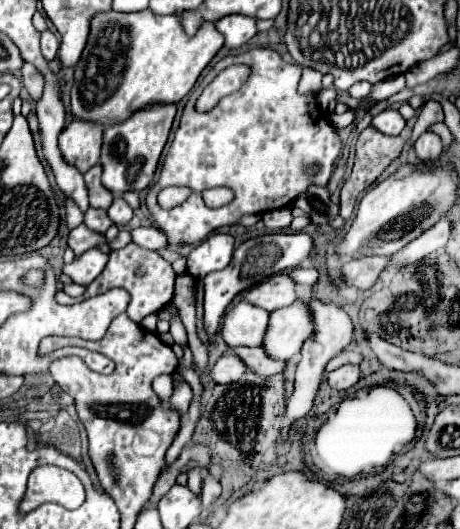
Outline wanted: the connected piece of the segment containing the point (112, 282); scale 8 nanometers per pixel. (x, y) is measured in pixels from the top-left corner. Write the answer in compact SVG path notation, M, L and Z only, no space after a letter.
M123 230L119 232L119 236L111 242L111 248L121 248L121 250L113 250L111 256L109 256L109 262L103 270L101 276L97 276L91 284L87 284L85 288L85 294L79 296L79 298L71 298L67 294L57 294L57 302L63 302L63 304L75 304L79 300L85 300L89 296L97 296L113 286L121 286L125 288L129 294L131 294L131 302L129 302L129 308L127 308L127 316L133 320L133 322L141 322L147 314L153 314L153 312L159 312L163 306L167 306L173 298L173 282L175 282L175 272L171 268L171 264L167 260L163 260L157 252L153 250L145 250L137 244L129 244L131 242L131 232L129 230Z

